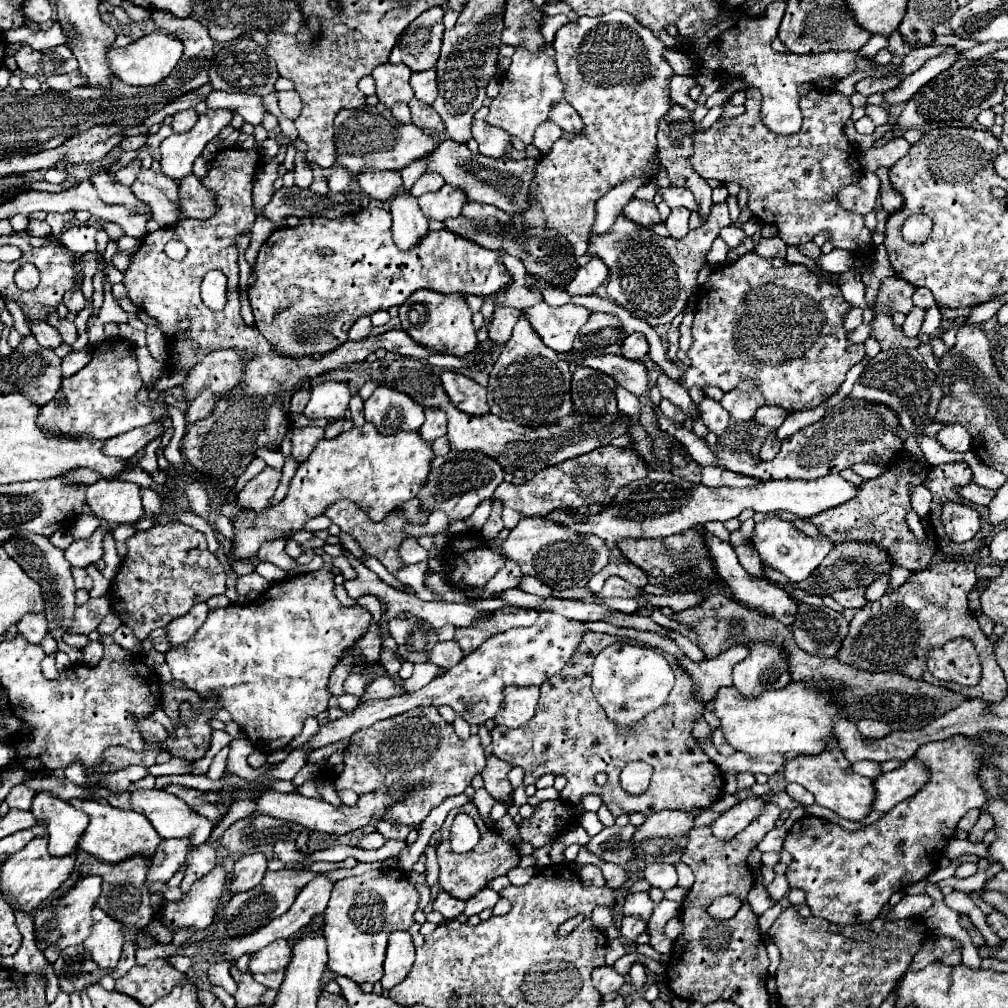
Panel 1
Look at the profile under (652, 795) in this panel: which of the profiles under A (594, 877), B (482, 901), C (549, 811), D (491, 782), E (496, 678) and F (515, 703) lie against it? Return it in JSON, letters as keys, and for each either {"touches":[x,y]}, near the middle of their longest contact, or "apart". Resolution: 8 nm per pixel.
{"A":"apart","B":"apart","C":{"touches":[566,800]},"D":{"touches":[494,751]},"E":{"touches":[566,663]},"F":{"touches":[529,720]}}

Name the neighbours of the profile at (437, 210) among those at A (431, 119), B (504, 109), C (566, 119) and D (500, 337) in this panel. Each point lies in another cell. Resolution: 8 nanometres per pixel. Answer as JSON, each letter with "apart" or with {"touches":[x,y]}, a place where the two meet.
{"A":"apart","B":"apart","C":"apart","D":"apart"}

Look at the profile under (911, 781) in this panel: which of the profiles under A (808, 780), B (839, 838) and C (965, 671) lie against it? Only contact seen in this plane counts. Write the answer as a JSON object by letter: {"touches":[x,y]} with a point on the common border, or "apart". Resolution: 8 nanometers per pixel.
{"A":{"touches":[875,795]},"B":{"touches":[920,789]},"C":"apart"}

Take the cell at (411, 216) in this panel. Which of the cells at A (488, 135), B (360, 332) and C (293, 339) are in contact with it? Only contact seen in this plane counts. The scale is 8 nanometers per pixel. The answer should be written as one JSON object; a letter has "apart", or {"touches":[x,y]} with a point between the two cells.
{"A":"apart","B":"apart","C":{"touches":[394,239]}}

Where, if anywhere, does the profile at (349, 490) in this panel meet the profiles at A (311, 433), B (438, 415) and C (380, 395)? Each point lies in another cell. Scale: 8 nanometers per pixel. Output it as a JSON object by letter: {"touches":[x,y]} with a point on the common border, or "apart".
{"A":{"touches":[311,451]},"B":{"touches":[424,438]},"C":{"touches":[390,433]}}

